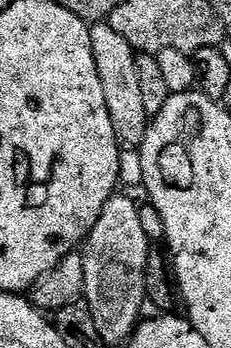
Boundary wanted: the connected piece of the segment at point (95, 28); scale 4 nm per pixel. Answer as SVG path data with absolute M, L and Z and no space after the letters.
M106 21L91 26L93 60L97 60L97 76L101 76L101 88L105 88L105 104L109 108L109 120L113 120L113 132L120 147L138 148L143 145L149 119L141 96L141 80L137 80L137 51L121 36L113 32Z

